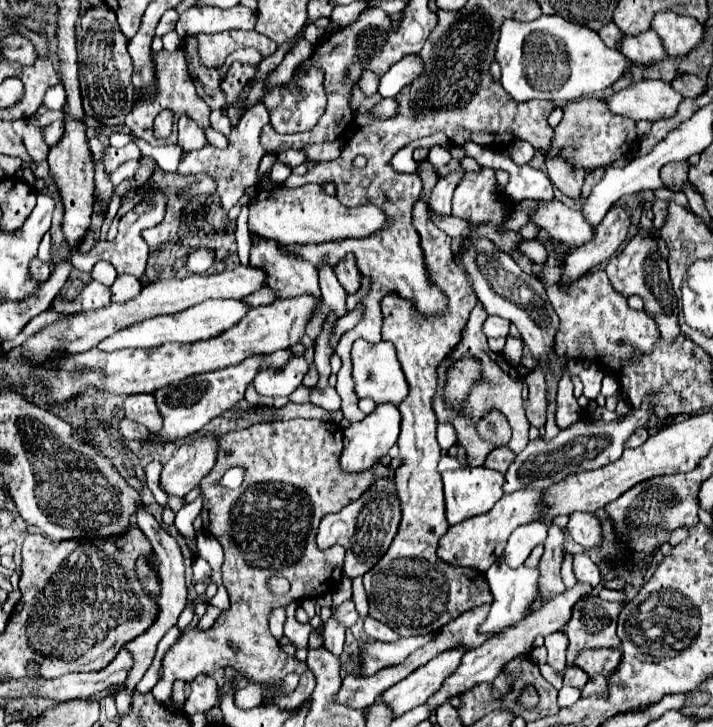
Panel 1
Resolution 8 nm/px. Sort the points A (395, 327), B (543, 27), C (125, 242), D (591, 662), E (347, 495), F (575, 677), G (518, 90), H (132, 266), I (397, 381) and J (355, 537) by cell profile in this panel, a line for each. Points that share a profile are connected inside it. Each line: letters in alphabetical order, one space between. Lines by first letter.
A
B G
C H
D
E
F
I
J

